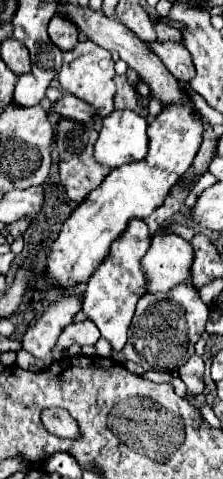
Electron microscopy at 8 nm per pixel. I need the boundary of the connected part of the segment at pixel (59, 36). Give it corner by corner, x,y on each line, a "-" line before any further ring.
54,16
48,24
48,36
60,50
70,50
78,44
78,28
62,16

